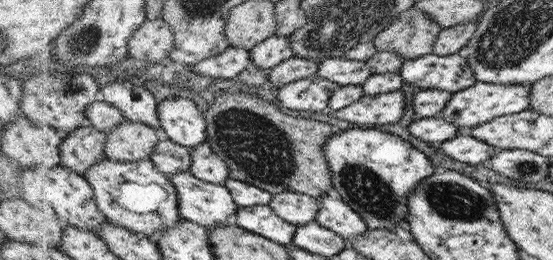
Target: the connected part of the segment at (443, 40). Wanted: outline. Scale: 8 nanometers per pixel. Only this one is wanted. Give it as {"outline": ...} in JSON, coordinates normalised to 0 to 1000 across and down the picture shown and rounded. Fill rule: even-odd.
{"outline":[[[844,85],[808,112],[799,108],[790,135],[781,204],[797,219],[837,204],[837,188],[857,135],[863,100],[863,85]]]}

